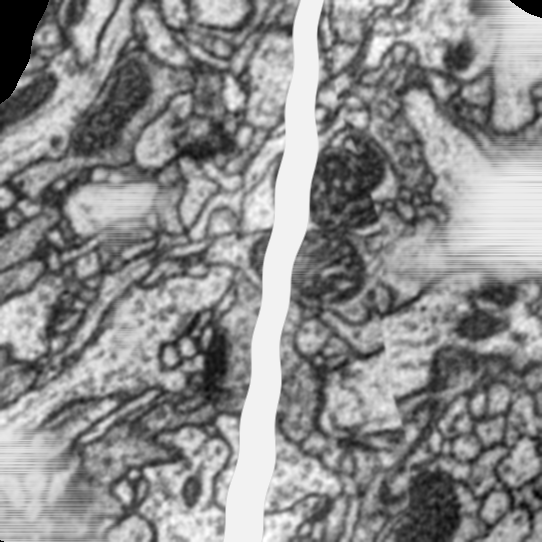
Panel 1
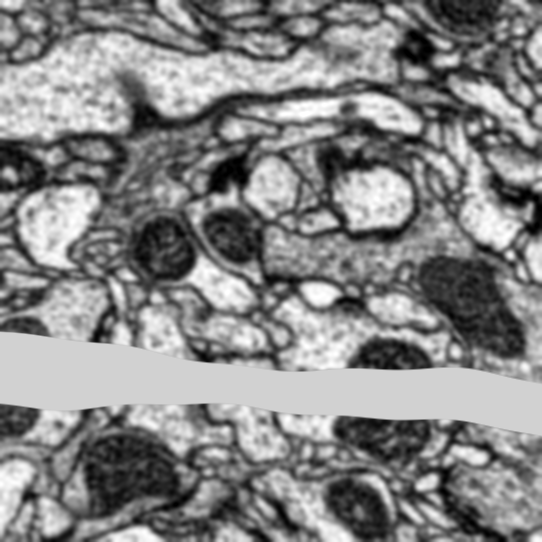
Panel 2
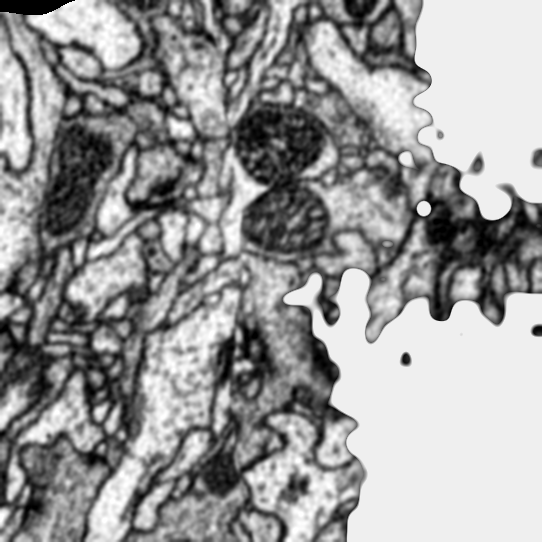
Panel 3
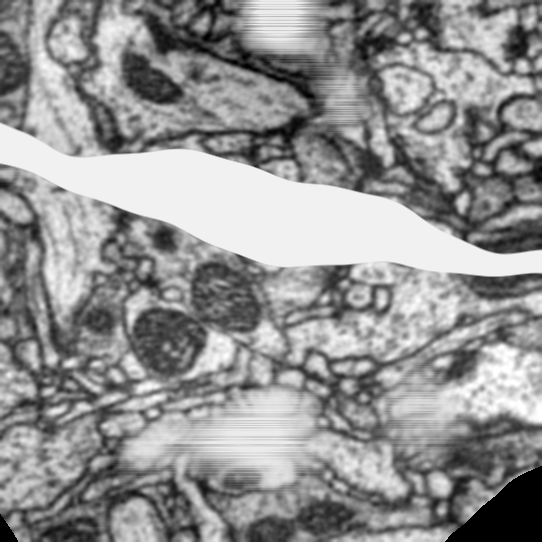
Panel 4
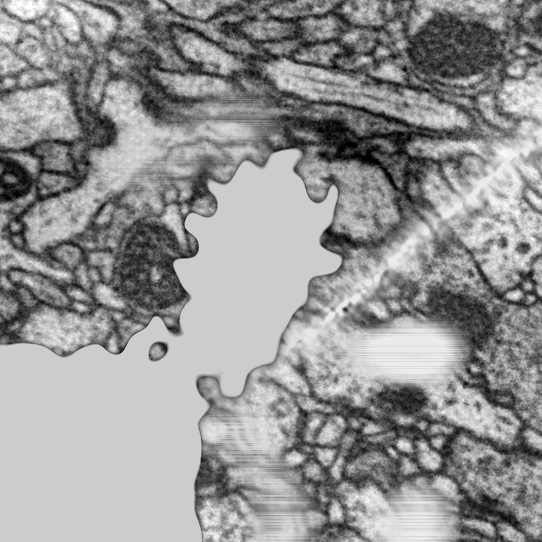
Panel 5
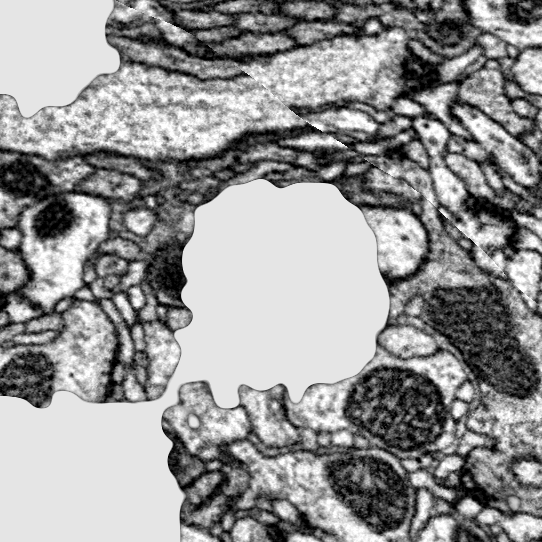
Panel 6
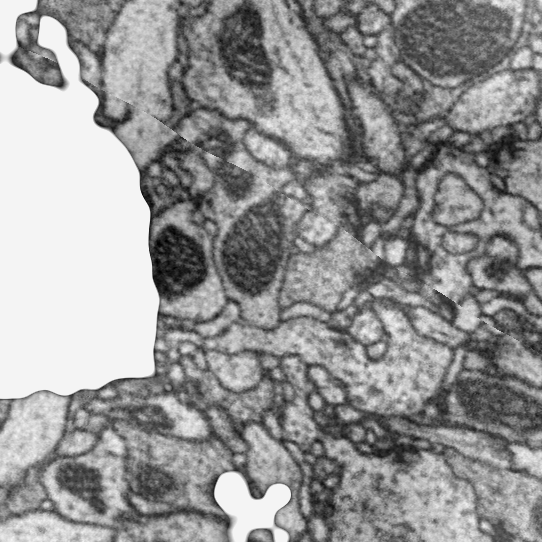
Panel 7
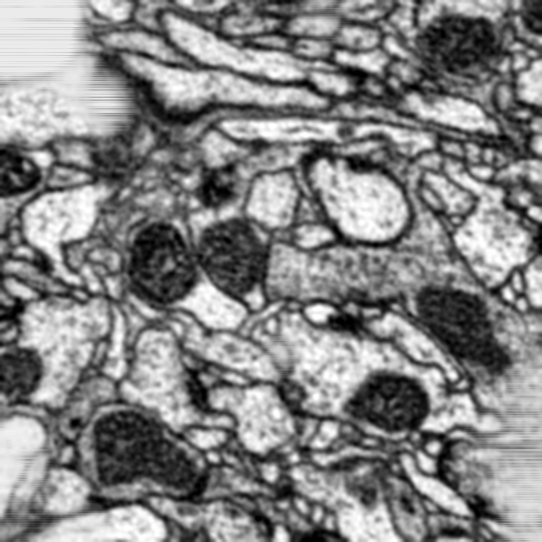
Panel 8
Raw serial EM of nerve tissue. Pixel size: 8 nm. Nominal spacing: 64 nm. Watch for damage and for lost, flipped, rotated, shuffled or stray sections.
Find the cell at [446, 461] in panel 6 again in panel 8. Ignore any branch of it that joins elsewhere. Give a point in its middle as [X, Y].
[430, 466]

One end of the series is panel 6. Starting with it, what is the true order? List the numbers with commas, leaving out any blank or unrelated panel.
6, 2, 8, 5, 3, 1, 4, 7

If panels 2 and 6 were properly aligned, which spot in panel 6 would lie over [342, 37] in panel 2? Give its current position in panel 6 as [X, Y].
[327, 55]

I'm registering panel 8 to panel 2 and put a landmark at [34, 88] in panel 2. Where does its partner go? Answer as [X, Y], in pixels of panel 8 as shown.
[32, 102]

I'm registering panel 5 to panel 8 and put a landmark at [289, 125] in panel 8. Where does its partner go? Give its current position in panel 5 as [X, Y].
[283, 130]

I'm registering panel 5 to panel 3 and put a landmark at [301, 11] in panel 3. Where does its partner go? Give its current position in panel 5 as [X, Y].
[22, 239]

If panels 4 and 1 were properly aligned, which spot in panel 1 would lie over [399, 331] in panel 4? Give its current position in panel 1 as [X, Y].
[130, 327]

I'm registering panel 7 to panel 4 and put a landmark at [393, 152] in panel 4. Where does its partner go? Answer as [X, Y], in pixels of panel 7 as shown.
[404, 252]

